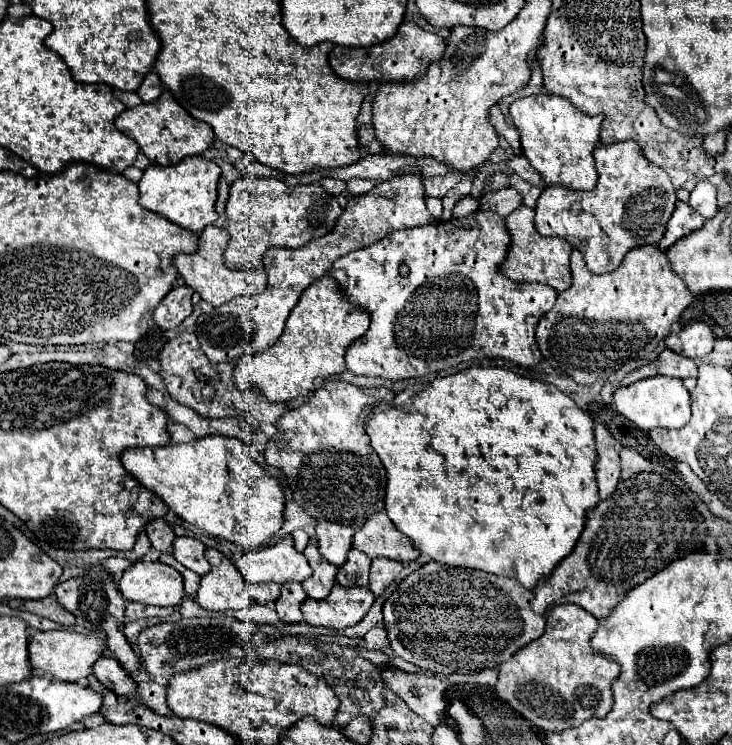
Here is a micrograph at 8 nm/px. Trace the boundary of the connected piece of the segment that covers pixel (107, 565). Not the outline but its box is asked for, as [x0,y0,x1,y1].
[100,557,130,577]

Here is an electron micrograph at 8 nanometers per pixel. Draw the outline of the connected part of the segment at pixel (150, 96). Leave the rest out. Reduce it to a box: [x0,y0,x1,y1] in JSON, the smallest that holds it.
[136,71,162,103]

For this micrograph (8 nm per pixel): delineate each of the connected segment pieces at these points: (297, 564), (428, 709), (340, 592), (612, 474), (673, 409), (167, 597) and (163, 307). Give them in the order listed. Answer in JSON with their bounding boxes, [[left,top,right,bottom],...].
[[236,535,312,585],[380,665,446,727],[302,585,374,629],[594,424,620,499],[612,377,690,431],[118,561,184,607],[154,287,192,329]]

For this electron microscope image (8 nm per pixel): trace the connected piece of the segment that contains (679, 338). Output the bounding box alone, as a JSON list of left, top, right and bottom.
[664,321,714,359]

